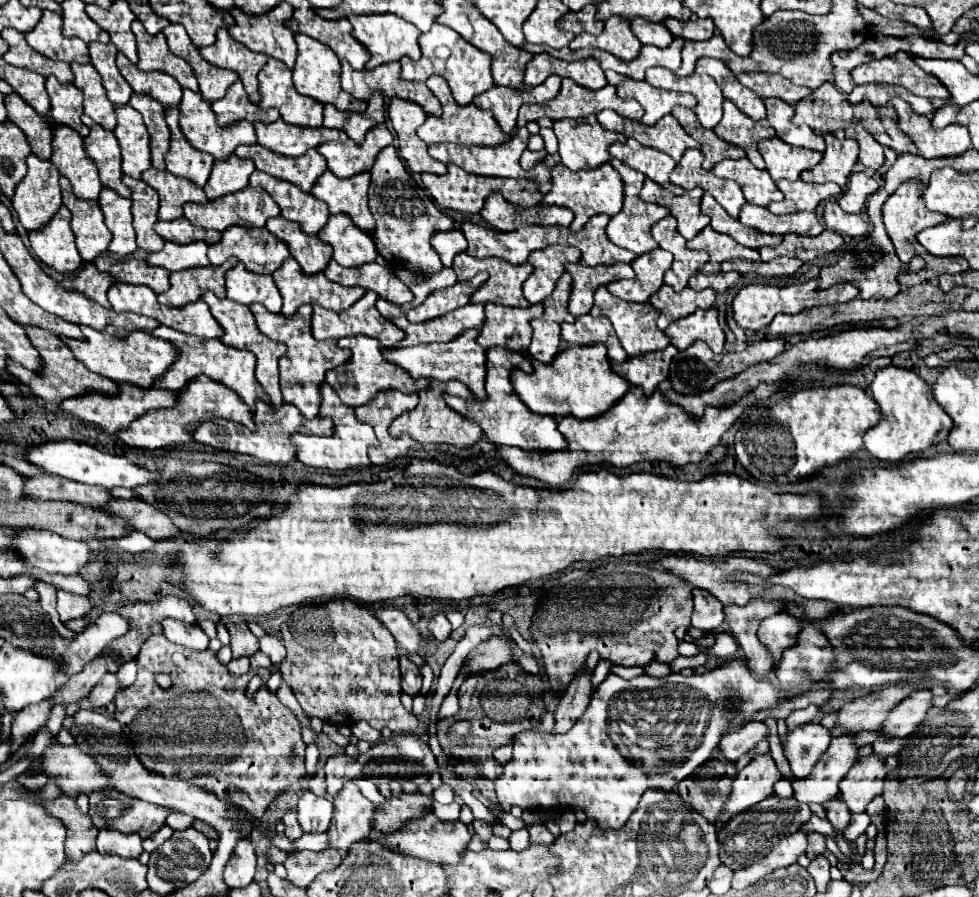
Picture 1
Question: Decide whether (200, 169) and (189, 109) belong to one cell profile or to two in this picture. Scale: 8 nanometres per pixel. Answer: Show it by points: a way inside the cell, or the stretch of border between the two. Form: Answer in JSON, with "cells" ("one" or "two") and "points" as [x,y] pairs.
{"cells":"two","points":[[179,105],[179,123],[184,136],[194,148],[212,154],[215,160]]}

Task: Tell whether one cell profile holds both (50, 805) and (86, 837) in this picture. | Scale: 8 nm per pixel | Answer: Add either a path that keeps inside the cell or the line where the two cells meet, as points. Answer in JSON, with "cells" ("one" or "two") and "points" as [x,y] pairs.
{"cells":"one","points":[[71,817]]}

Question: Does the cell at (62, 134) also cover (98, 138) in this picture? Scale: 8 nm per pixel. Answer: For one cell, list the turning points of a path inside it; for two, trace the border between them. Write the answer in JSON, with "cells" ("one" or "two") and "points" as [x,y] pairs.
{"cells":"two","points":[[83,139],[84,148],[86,149],[88,156],[92,158],[92,160],[94,160],[94,162],[97,164],[101,185]]}

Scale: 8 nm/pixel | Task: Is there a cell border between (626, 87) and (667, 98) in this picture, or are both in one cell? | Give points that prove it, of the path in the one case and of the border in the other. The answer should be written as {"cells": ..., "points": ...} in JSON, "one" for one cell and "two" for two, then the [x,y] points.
{"cells":"one","points":[[641,94],[665,107]]}

